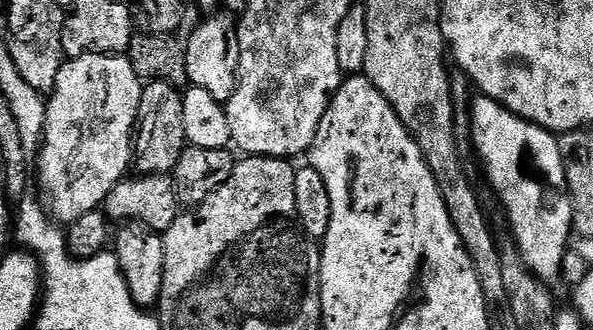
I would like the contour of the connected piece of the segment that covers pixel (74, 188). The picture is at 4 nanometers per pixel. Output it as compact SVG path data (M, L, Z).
M85 54L61 66L55 91L47 100L47 125L37 153L42 195L60 225L99 208L109 190L128 175L142 93L143 84L126 55Z

